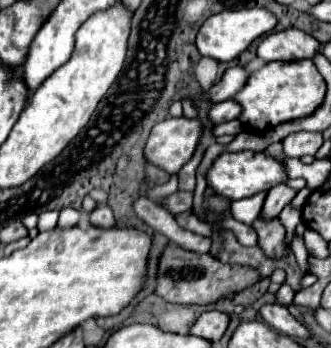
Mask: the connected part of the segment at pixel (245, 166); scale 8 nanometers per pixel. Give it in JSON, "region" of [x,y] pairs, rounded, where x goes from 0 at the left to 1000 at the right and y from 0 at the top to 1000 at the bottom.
{"region":[[[734,431],[734,437],[680,437],[668,443],[644,477],[625,494],[625,529],[668,563],[722,575],[764,563],[776,552],[807,552],[837,529],[867,523],[867,489],[855,460],[813,448],[807,437],[764,437],[764,431]]]}

